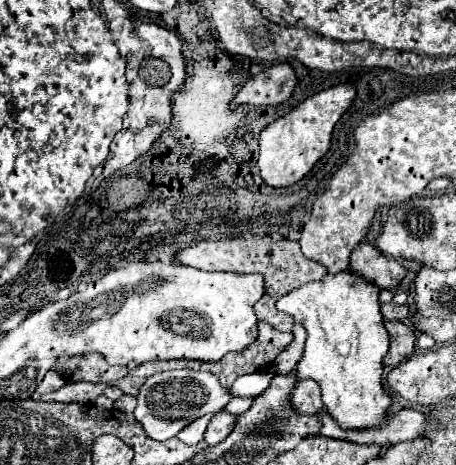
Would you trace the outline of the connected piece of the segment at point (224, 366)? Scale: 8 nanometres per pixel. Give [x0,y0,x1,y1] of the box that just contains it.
[206,321,292,387]

